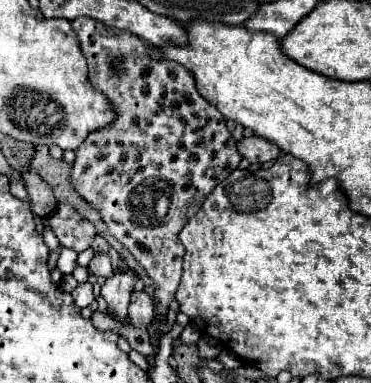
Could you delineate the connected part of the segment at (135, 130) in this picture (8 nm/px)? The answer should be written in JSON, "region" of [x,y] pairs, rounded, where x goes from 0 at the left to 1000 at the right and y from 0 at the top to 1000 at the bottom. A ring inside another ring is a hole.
{"region":[[[208,44],[191,55],[191,70],[208,86],[218,133],[240,164],[240,206],[251,227],[278,238],[315,290],[315,316],[272,342],[240,347],[224,379],[202,394],[208,415],[197,426],[191,473],[208,504],[272,556],[294,608],[353,655],[369,687],[423,739],[418,781],[429,786],[429,812],[445,822],[493,713],[499,645],[482,629],[482,608],[542,546],[569,493],[617,462],[655,410],[639,394],[639,368],[617,347],[601,300],[536,248],[526,206],[504,180],[472,159],[407,154],[402,117],[385,112],[385,102],[342,81],[299,76],[261,50]]]}

